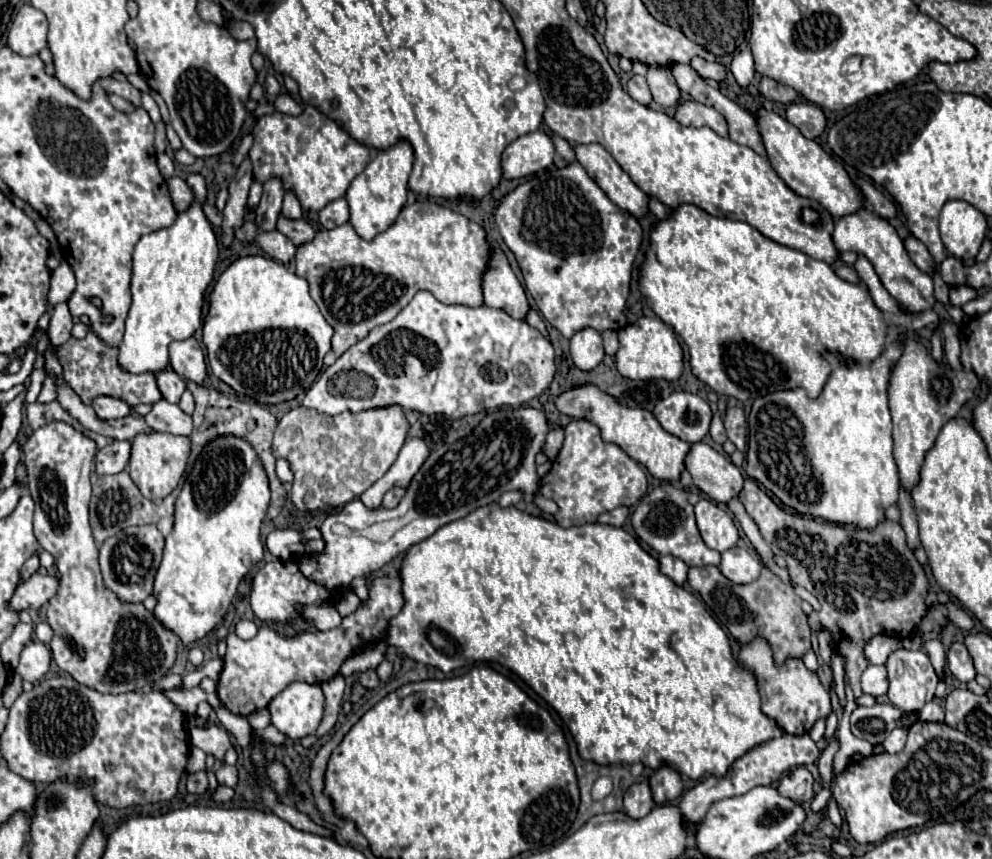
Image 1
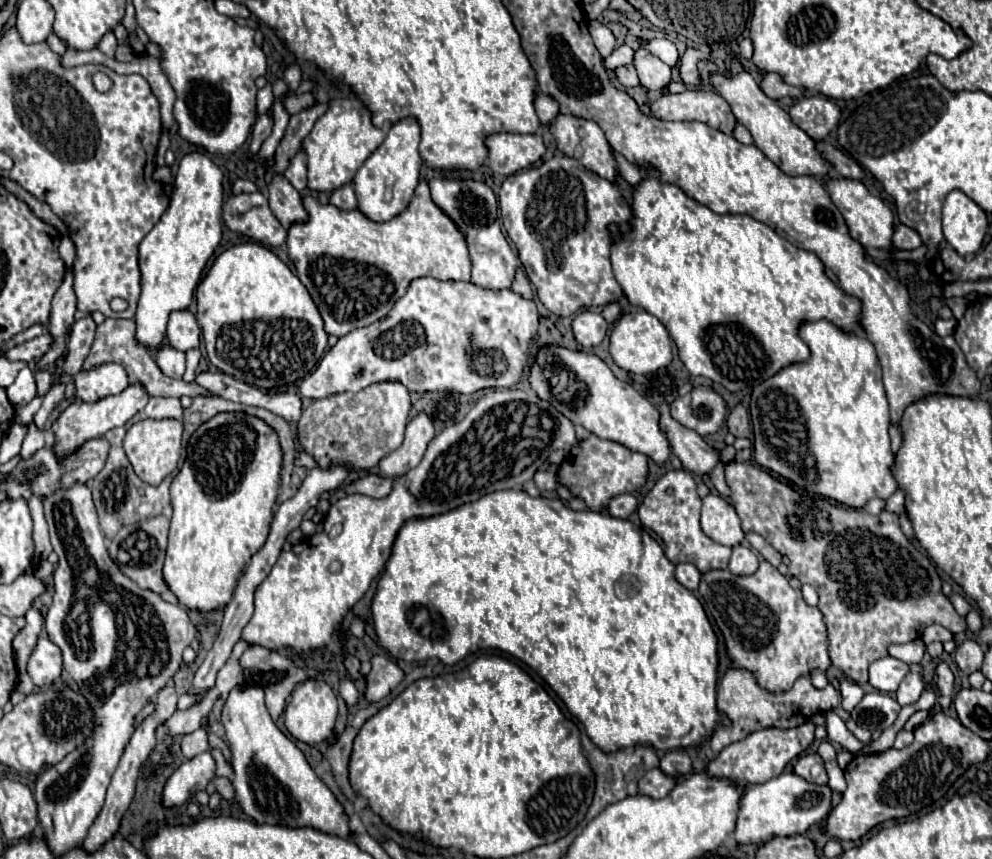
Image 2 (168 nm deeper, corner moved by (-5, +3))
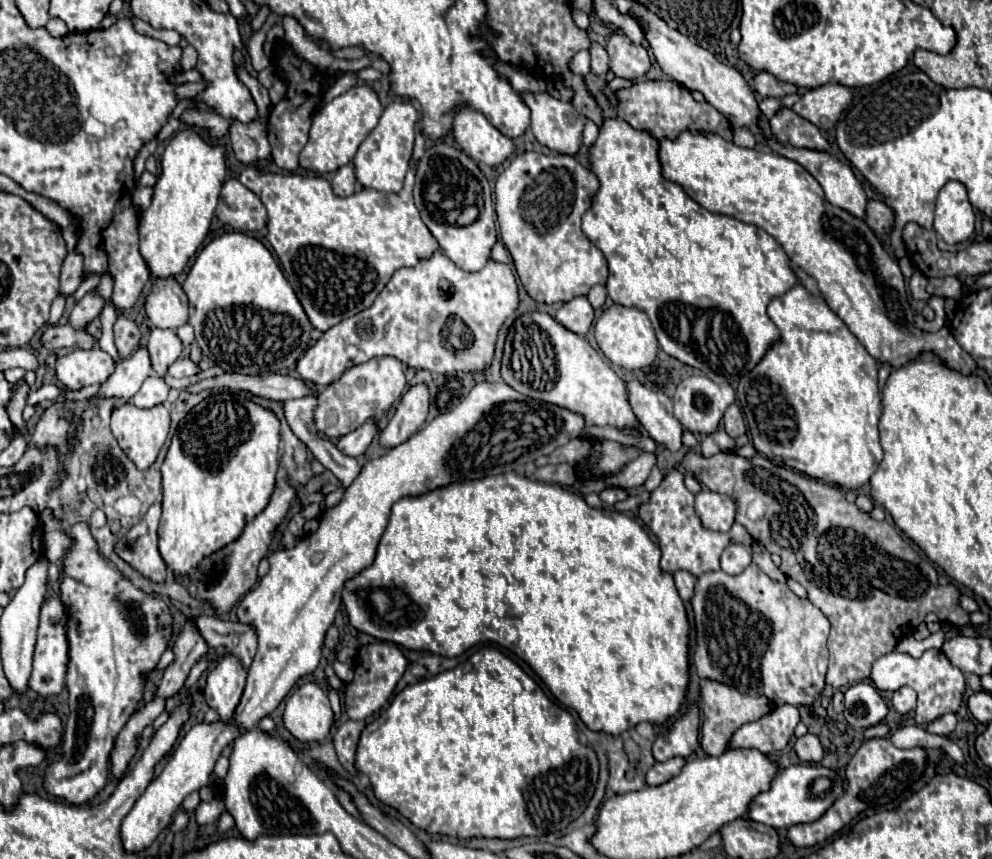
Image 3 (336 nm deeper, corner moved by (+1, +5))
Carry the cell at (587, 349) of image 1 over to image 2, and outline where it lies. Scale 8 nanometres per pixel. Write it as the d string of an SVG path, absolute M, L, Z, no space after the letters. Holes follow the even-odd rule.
M591 310L579 312L573 320L573 334L575 334L575 340L581 348L591 350L591 348L599 346L605 340L607 322L597 312L591 312Z

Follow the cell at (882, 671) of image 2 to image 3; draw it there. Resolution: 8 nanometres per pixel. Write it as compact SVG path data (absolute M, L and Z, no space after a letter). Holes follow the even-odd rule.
M927 650L921 658L911 658L903 652L889 652L881 656L873 664L871 680L879 690L899 690L901 686L909 686L917 692L917 724L929 724L941 718L947 712L957 712L963 696L965 696L965 676L959 668L955 668L943 654L939 658L939 650Z

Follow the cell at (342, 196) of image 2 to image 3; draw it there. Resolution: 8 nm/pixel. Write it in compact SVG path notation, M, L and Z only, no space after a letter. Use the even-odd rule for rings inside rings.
M351 164L341 166L341 168L335 172L331 184L333 184L333 192L335 192L337 196L351 196L351 194L355 192L355 184L357 184L353 166L351 166Z

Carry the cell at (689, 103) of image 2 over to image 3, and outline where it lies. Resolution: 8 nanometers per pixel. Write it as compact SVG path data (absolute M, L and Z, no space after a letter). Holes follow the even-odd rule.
M637 80L633 86L617 90L617 114L637 130L651 132L657 140L675 140L683 130L693 132L713 132L725 140L733 138L729 120L717 112L709 102L697 102L691 92L673 80Z

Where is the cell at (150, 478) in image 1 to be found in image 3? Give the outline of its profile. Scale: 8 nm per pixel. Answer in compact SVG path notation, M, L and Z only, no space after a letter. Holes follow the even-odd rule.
M127 402L123 406L113 408L113 412L111 412L111 430L113 430L113 436L117 438L121 450L135 462L137 468L145 470L155 462L161 446L167 440L169 410L163 404L157 404L157 408L137 408L131 402Z

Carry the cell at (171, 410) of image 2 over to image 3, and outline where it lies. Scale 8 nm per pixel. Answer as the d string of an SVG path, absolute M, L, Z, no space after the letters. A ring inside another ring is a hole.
M149 376L145 380L145 384L139 388L139 392L131 398L131 402L139 408L151 408L157 404L163 404L167 400L167 392L169 386L165 384L165 380L161 376Z

